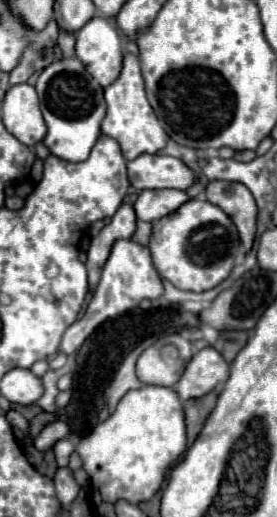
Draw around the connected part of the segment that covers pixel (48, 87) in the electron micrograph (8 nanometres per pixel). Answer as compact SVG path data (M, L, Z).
M72 57L72 59L54 61L50 67L46 67L36 81L36 91L40 97L40 109L44 121L48 125L48 135L44 137L44 145L50 149L52 155L64 161L72 163L86 161L90 149L94 147L100 135L100 123L106 115L106 103L102 95L104 89L82 67L82 61Z

